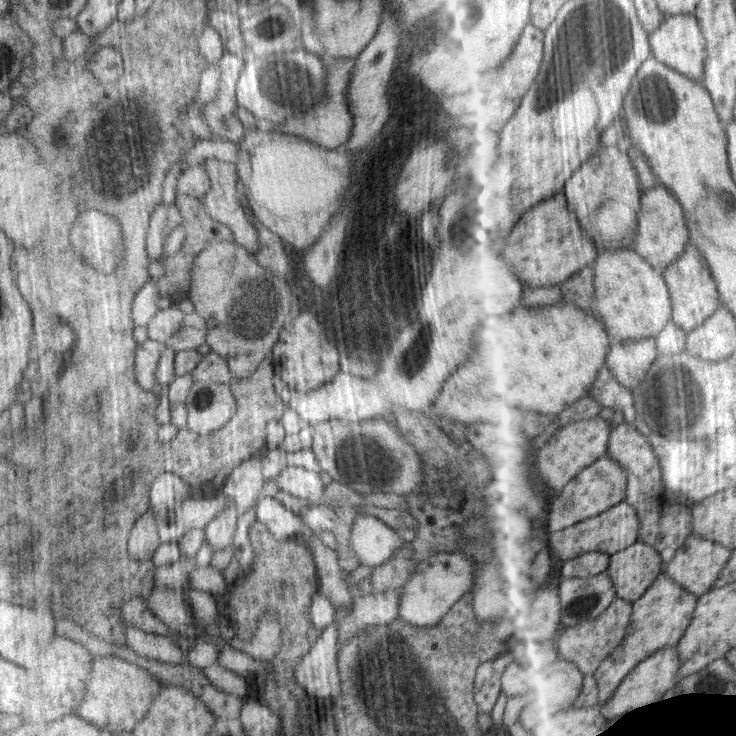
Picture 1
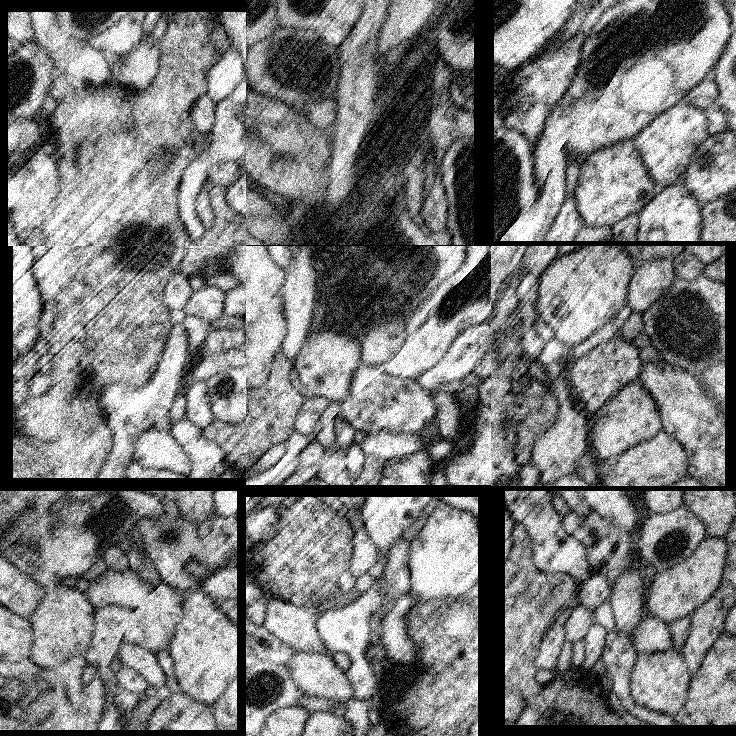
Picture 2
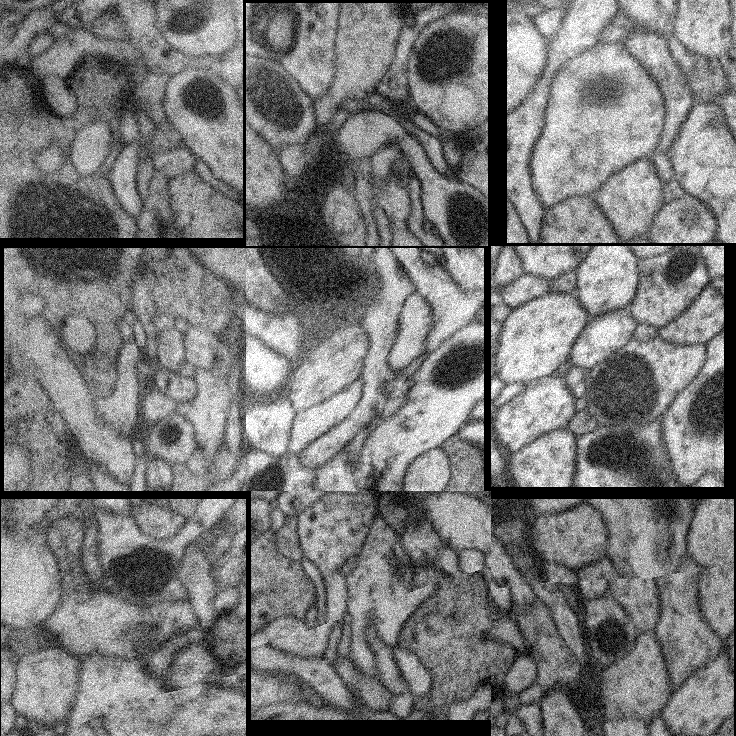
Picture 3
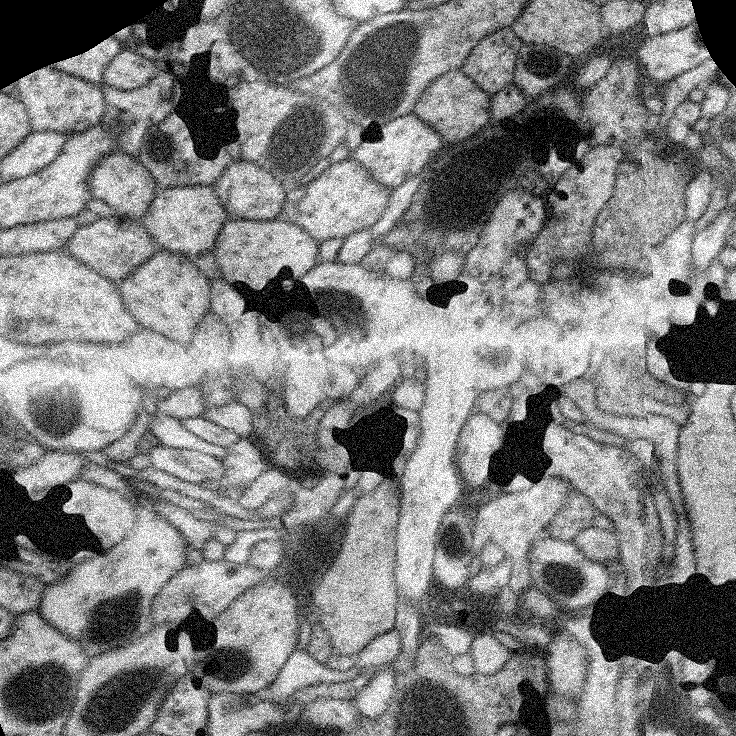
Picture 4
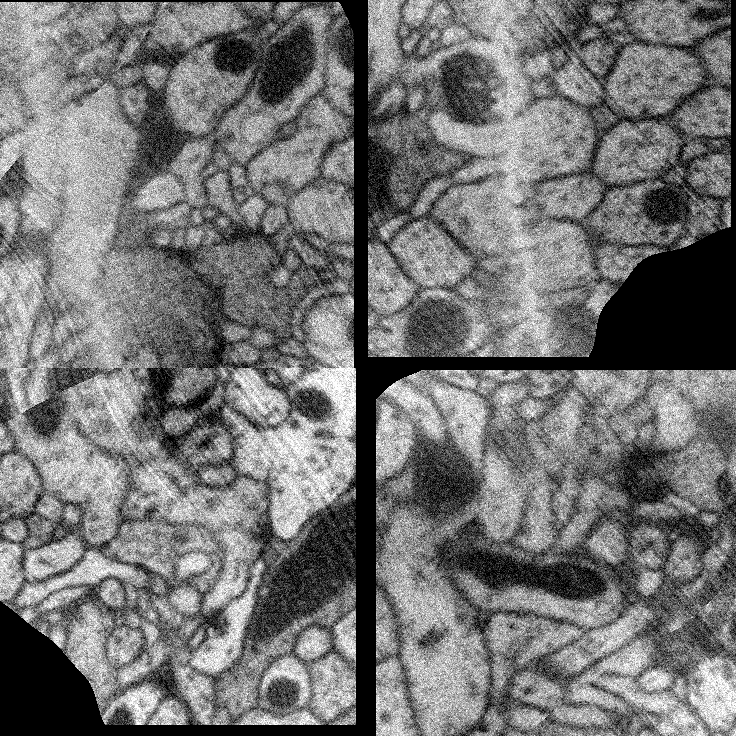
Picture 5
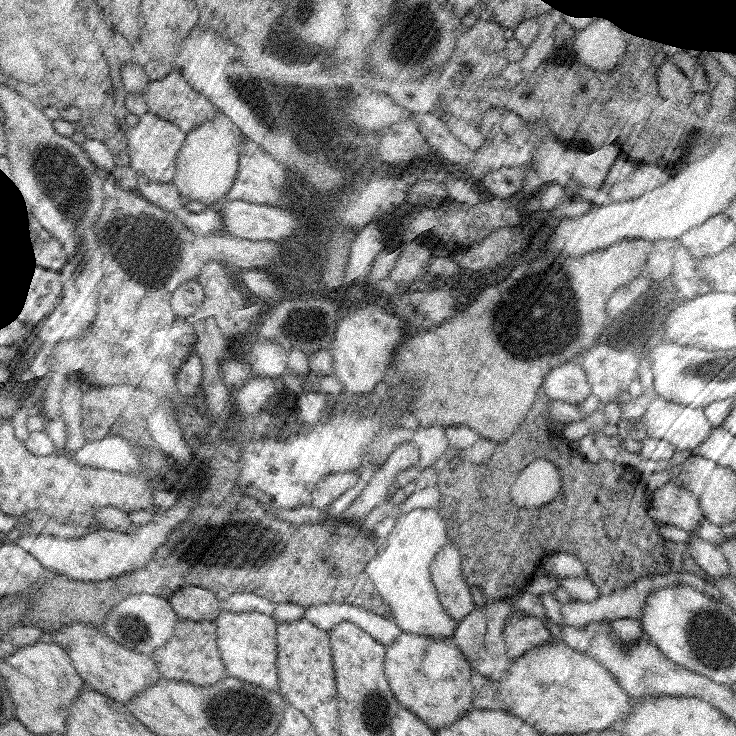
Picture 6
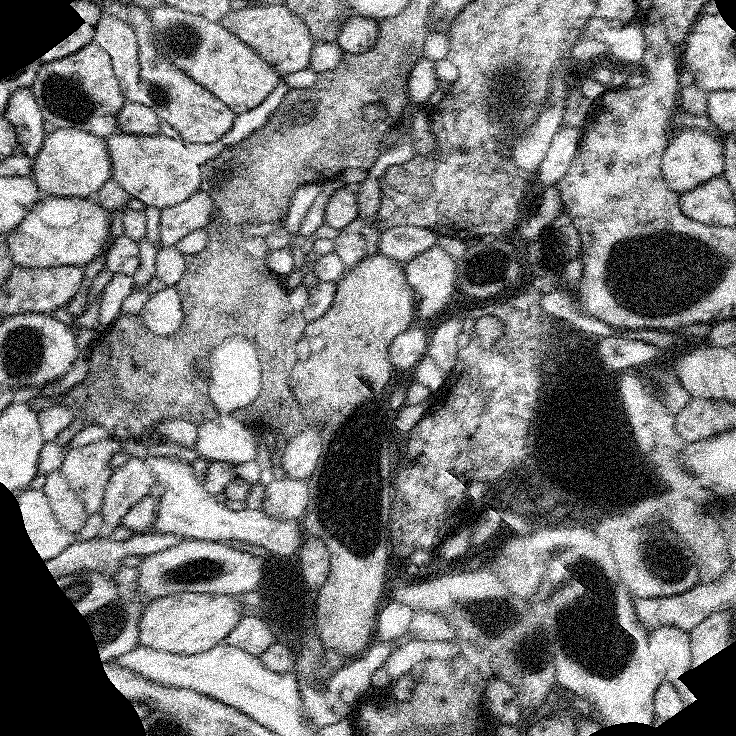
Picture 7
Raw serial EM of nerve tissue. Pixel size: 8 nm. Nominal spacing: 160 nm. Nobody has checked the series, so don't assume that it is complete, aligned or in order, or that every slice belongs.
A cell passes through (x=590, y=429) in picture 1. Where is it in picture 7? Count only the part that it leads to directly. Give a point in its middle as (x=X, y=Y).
(x=166, y=92)

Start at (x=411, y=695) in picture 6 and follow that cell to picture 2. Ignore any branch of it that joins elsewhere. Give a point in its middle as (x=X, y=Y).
(x=582, y=292)

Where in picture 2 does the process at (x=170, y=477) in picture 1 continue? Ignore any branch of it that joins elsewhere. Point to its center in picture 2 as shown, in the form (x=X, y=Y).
(x=156, y=451)

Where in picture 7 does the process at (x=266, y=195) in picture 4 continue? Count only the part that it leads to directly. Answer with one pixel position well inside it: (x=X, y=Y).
(x=136, y=117)

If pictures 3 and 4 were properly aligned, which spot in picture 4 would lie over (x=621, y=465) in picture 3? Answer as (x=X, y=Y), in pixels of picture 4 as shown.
(x=385, y=88)

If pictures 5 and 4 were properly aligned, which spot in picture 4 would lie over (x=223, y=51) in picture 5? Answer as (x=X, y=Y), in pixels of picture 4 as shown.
(x=225, y=683)

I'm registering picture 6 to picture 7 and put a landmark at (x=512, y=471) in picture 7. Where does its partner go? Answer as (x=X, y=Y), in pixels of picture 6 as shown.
(x=371, y=164)

